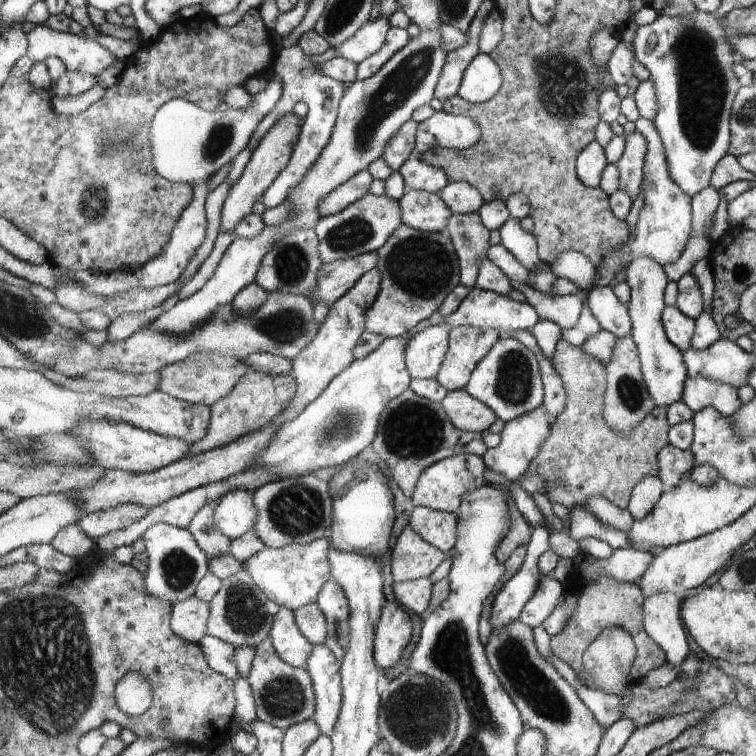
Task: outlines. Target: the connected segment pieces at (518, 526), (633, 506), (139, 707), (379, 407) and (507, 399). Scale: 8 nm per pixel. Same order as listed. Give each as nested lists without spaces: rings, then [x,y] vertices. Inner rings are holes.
[[[506,489],[503,490],[508,496],[508,506],[514,521],[511,531],[505,536],[496,553],[499,562],[504,565],[519,546],[529,546],[531,544],[536,528],[526,522],[525,516],[521,514],[514,502],[514,497]]]
[[[645,476],[635,486],[628,510],[635,519],[642,519],[659,503],[667,490],[668,488],[659,477]]]
[[[138,673],[127,674],[116,687],[118,706],[127,715],[141,715],[150,711],[153,703],[151,684]]]
[[[419,330],[401,337],[387,337],[371,355],[356,359],[329,384],[315,403],[279,430],[255,465],[273,467],[277,480],[308,475],[320,468],[337,467],[341,462],[358,460],[371,451],[382,413],[391,400],[410,390],[414,380],[407,369],[406,351],[411,338],[417,333]]]
[[[507,334],[502,335],[491,353],[475,368],[470,384],[465,390],[480,402],[486,403],[503,423],[513,422],[533,413],[545,401],[542,369],[538,357],[523,345],[519,338]]]

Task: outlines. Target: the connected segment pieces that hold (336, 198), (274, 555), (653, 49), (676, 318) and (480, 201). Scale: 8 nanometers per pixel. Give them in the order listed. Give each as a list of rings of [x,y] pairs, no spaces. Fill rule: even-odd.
[[[368,169],[354,175],[346,184],[331,192],[322,201],[321,207],[319,207],[321,218],[340,214],[350,208],[351,204],[363,199],[370,193],[374,179]]]
[[[324,537],[307,545],[294,543],[279,549],[265,547],[243,563],[235,560],[231,554],[223,557],[209,557],[210,571],[221,578],[221,581],[225,581],[246,570],[274,602],[281,607],[297,611],[309,604],[318,603],[323,586],[332,580],[329,548],[330,542]]]
[[[697,9],[675,17],[658,14],[654,23],[639,28],[634,41],[634,54],[650,71],[656,89],[658,114],[654,124],[667,150],[670,174],[679,187],[692,198],[711,186],[711,172],[730,147],[730,109],[741,86],[733,72],[732,64],[736,58],[734,50],[728,44],[727,33],[728,30],[723,26],[721,18]]]
[[[666,306],[662,315],[663,327],[670,342],[682,353],[692,348],[692,337],[695,333],[696,321],[685,316],[676,307]]]
[[[466,181],[450,183],[438,193],[438,196],[453,214],[479,213],[484,204],[484,198],[479,190]]]

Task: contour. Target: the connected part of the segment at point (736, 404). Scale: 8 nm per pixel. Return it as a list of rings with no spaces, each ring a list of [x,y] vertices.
[[[705,377],[688,378],[682,402],[695,414],[703,408],[710,407],[721,416],[729,417],[742,406],[736,391],[734,386],[709,381]]]

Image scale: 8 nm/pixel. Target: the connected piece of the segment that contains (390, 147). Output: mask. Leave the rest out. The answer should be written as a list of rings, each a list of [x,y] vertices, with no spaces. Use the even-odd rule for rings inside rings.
[[[413,119],[400,129],[400,132],[387,144],[383,157],[393,171],[399,171],[411,157],[416,146],[416,133],[419,123]]]

